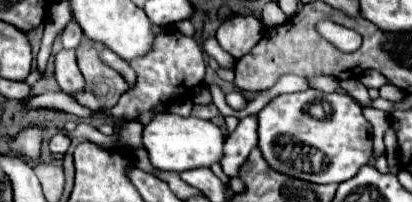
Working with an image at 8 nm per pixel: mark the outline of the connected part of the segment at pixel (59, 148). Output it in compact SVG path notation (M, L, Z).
M57 132L49 142L49 148L53 154L65 154L69 146L71 146L71 138L65 132Z

